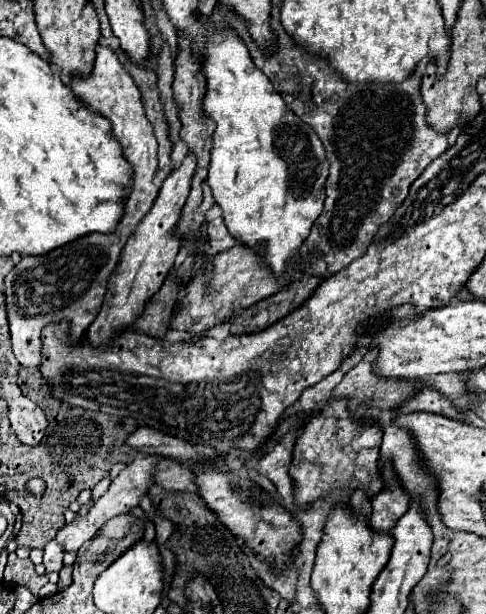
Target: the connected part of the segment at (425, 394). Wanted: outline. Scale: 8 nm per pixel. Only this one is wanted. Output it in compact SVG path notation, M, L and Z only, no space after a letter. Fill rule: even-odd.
M422 387L414 399L410 399L406 405L402 405L402 413L414 413L414 411L428 411L428 413L440 413L452 419L462 419L460 411L442 395L436 391Z

